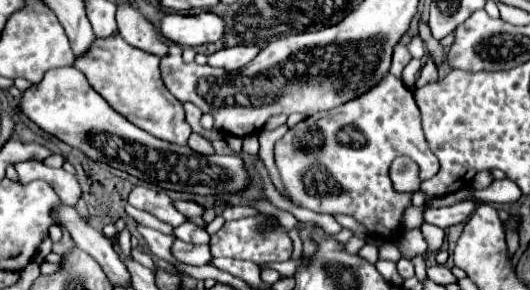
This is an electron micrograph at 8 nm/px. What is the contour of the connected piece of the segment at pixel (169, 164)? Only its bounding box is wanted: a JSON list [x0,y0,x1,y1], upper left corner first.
[20,66,250,196]

